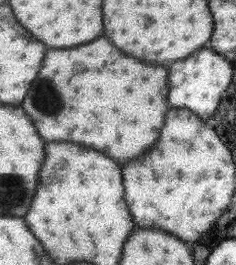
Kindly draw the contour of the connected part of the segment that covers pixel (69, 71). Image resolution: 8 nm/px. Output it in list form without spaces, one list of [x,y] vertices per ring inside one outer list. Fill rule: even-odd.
[[[107,38],[63,50],[47,50],[21,108],[43,140],[71,140],[125,162],[143,154],[163,126],[167,72],[125,56]],[[85,66],[85,68],[79,68]],[[69,118],[69,124],[63,120]]]

